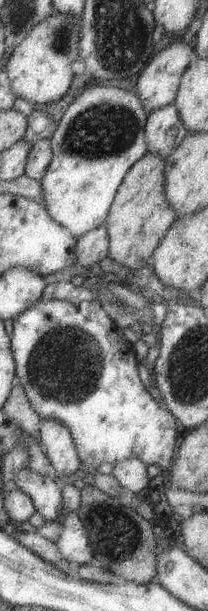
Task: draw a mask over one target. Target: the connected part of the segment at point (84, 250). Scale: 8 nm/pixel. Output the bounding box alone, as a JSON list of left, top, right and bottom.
[76,225,108,266]

